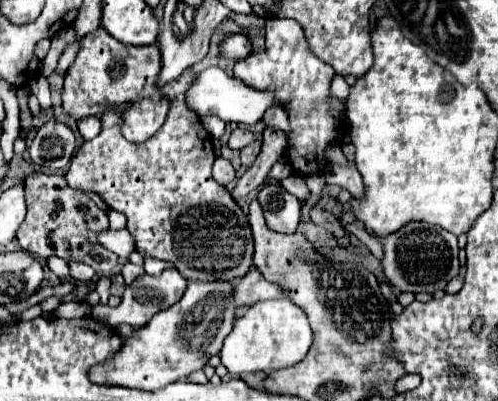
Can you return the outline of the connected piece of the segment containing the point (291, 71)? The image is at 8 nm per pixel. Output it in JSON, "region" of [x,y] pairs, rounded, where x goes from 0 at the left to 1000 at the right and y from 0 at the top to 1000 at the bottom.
{"region":[[[536,47],[532,127],[476,152],[468,182],[500,217],[548,232],[552,262],[564,262],[576,277],[584,322],[572,332],[572,397],[580,401],[588,426],[608,441],[649,431],[657,416],[657,367],[681,352],[697,322],[693,252],[665,242],[665,202],[673,192],[673,177],[669,167],[624,137],[600,57],[588,47]]]}

